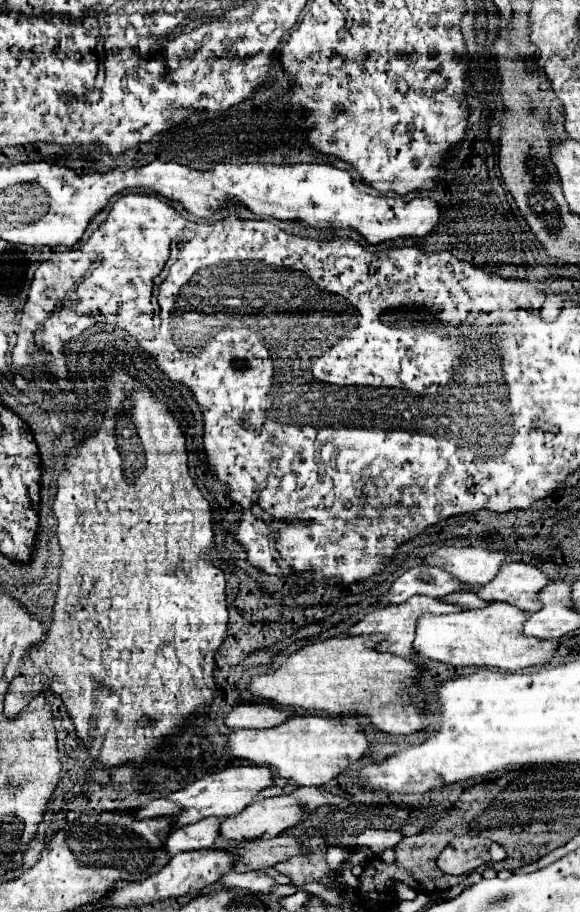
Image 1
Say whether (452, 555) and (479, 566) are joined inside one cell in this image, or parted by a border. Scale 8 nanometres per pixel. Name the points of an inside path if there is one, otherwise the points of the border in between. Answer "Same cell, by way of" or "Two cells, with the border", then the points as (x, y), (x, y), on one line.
Same cell, by way of (466, 566)

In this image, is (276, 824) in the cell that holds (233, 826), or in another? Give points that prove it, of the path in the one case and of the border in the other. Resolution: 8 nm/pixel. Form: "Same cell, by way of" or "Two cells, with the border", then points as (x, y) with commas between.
Same cell, by way of (255, 825)

